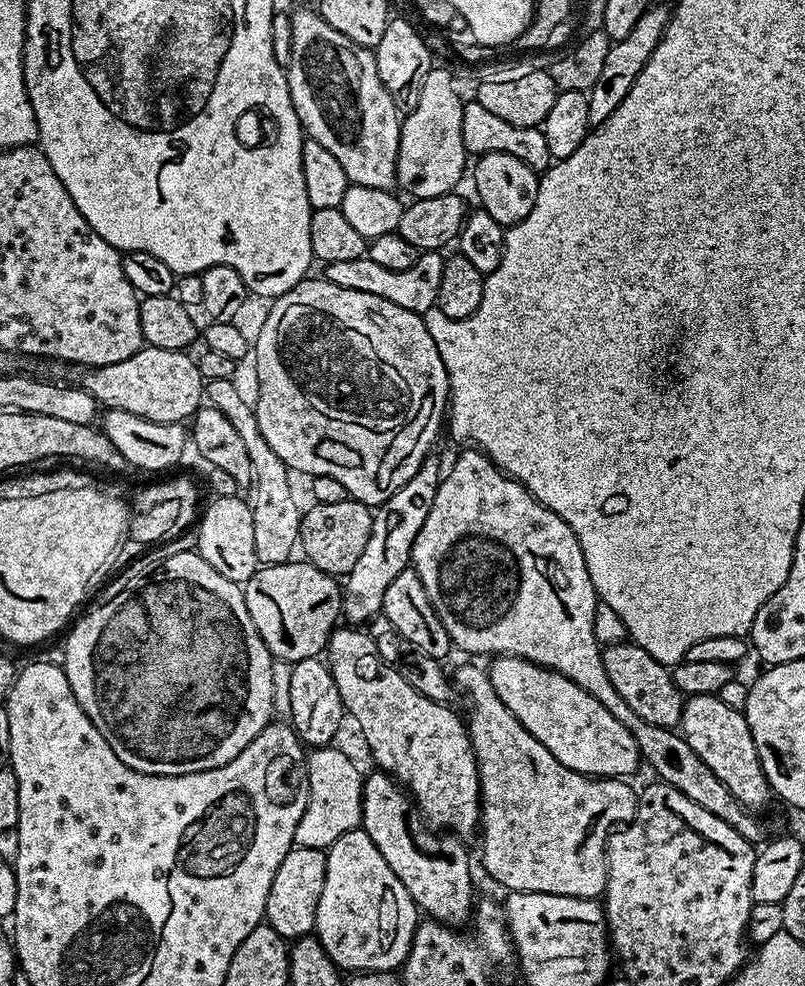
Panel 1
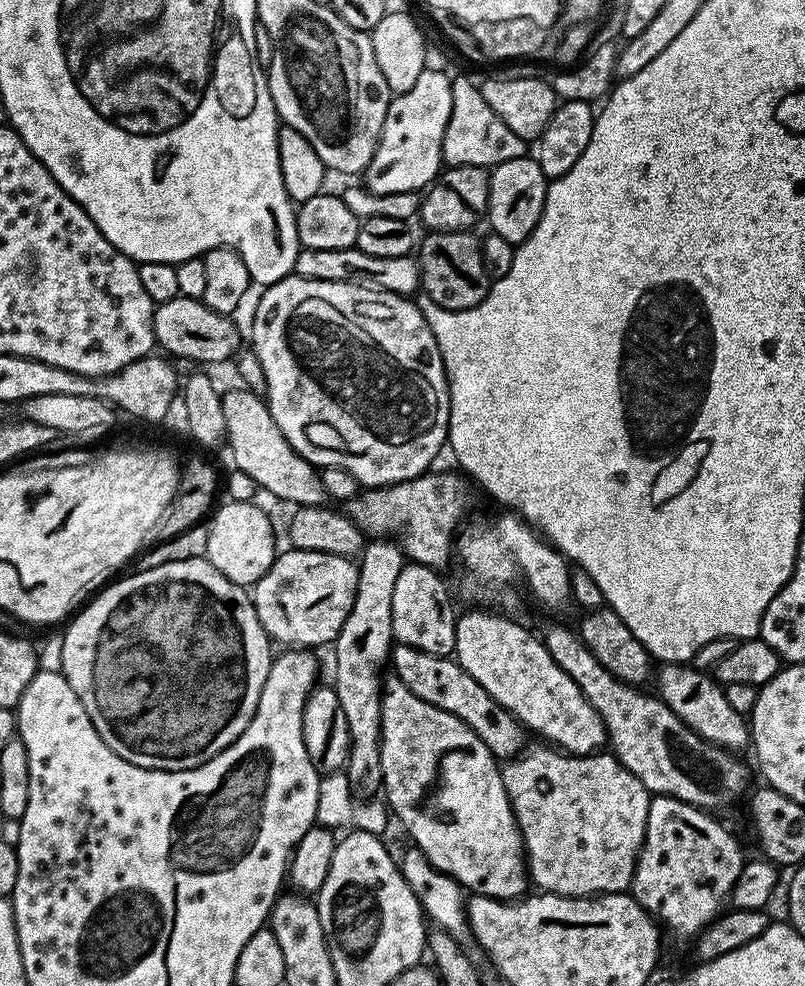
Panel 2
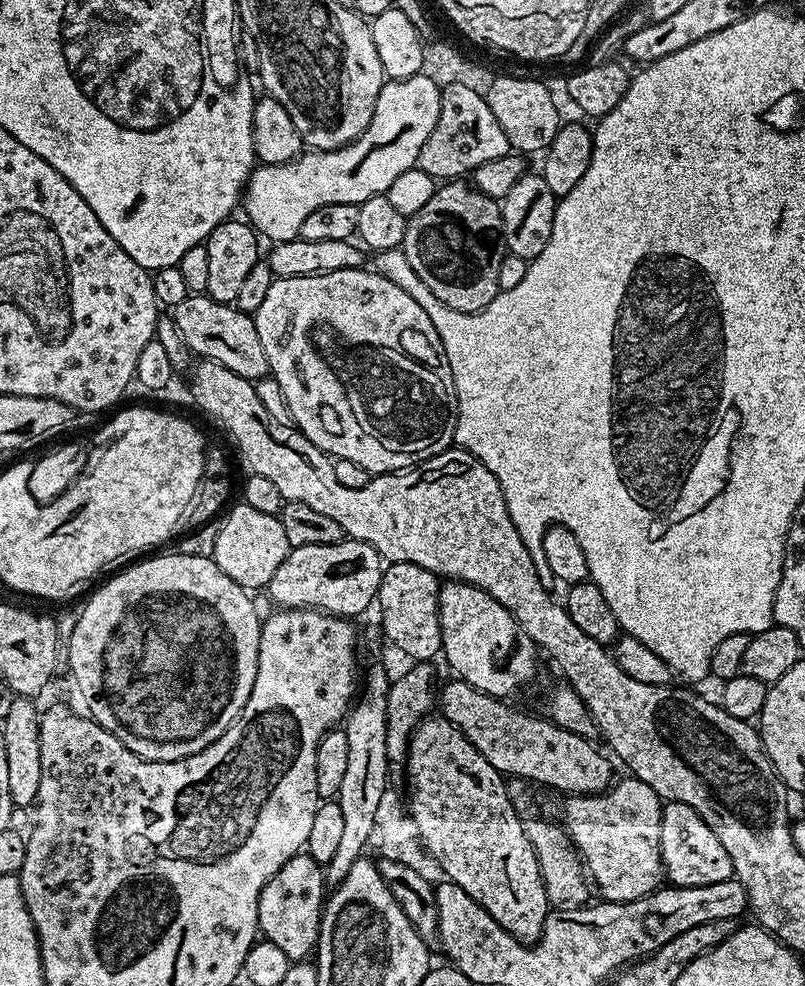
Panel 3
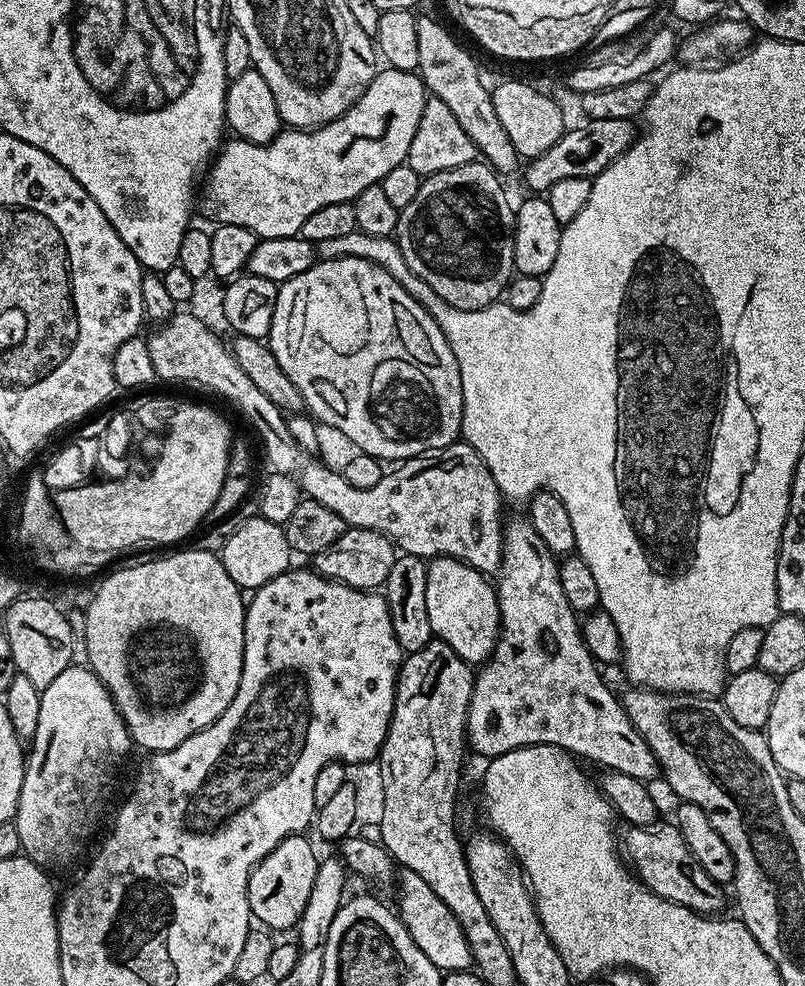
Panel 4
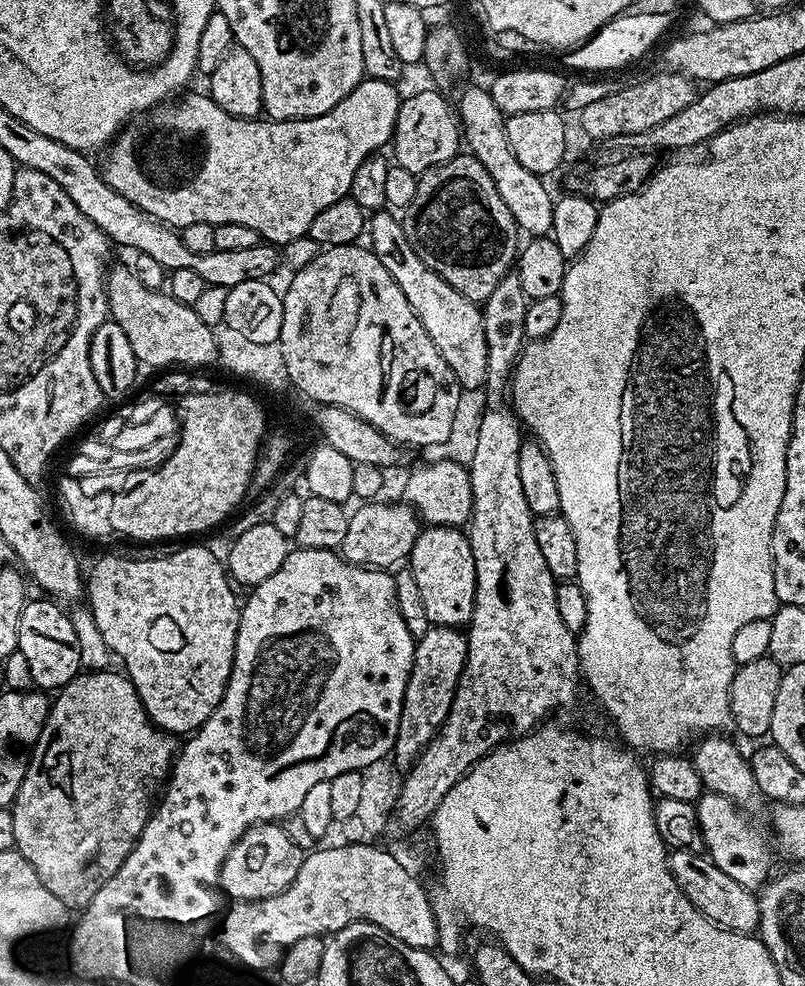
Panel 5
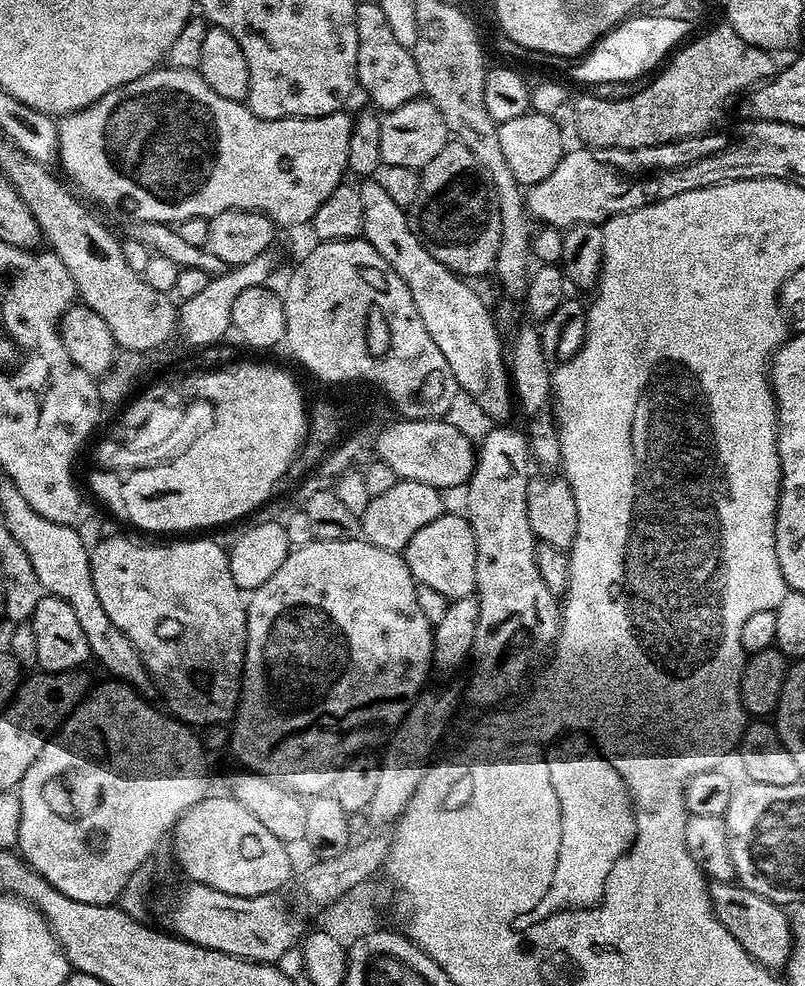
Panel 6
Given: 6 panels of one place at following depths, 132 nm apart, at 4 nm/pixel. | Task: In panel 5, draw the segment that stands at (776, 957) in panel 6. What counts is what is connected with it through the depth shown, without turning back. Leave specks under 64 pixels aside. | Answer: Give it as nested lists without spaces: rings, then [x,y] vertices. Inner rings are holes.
[[[676,850],[668,857],[668,868],[672,871],[674,882],[686,894],[686,898],[708,920],[713,920],[722,928],[732,932],[755,933],[760,926],[760,901],[757,893],[746,886],[738,886],[734,878],[729,878],[714,866],[707,855],[696,852]]]

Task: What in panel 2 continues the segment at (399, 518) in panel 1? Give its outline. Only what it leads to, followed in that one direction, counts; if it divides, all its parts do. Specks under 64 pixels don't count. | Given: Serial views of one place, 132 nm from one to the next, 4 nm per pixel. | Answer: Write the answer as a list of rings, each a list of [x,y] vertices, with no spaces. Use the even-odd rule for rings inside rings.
[[[376,538],[363,549],[358,560],[360,573],[358,590],[354,594],[354,606],[350,606],[350,614],[346,614],[346,622],[342,622],[342,630],[334,641],[334,649],[336,648],[334,687],[338,694],[338,702],[342,702],[342,710],[346,713],[346,722],[350,730],[346,775],[353,792],[360,798],[375,797],[382,788],[380,671],[389,663],[394,647],[390,605],[394,599],[394,586],[398,582],[398,574],[402,574],[405,563],[403,547],[395,539]]]

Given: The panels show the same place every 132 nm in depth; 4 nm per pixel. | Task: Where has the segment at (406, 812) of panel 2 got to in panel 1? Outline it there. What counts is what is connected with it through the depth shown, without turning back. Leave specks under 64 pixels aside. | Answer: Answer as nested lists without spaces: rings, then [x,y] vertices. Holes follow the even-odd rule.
[[[340,626],[333,631],[328,639],[326,663],[332,672],[334,686],[338,686],[338,694],[342,694],[345,713],[360,727],[360,736],[376,763],[373,765],[407,789],[425,825],[461,838],[468,838],[475,828],[477,831],[482,824],[480,779],[465,721],[461,717],[459,720],[448,704],[439,704],[437,700],[418,694],[398,670],[391,668],[377,654],[371,635],[359,627]]]

